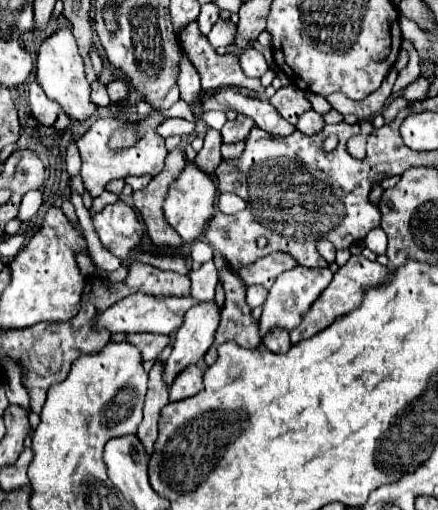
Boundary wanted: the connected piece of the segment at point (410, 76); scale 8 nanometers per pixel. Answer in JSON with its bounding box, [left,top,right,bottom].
[394,40,421,94]

